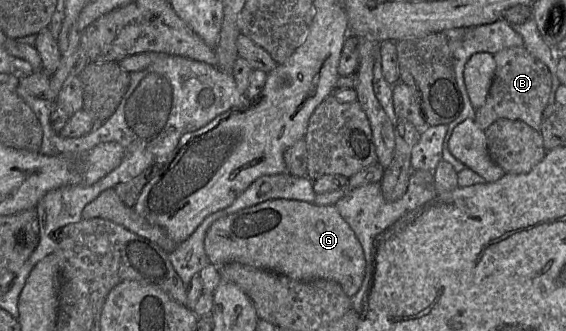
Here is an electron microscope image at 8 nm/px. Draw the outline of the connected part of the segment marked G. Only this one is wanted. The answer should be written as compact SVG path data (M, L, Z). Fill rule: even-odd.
M268 200L216 220L206 233L204 249L210 262L217 267L235 262L273 271L298 281L332 280L340 284L349 297L353 297L360 289L366 268L363 248L336 206L317 206L299 200Z

